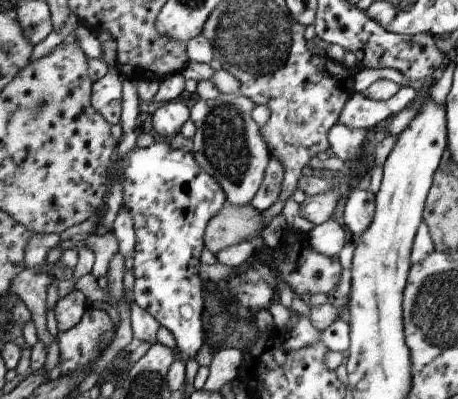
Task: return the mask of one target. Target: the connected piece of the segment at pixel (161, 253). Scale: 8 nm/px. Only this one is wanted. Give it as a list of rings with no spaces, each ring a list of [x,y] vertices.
[[[155,139],[153,145],[147,148],[135,147],[120,160],[113,159],[109,171],[109,183],[115,180],[122,183],[121,206],[130,211],[134,227],[132,301],[171,333],[178,360],[184,365],[189,359],[195,359],[199,347],[204,343],[203,282],[197,276],[196,267],[200,263],[199,253],[203,247],[202,235],[206,223],[222,208],[226,201],[224,193],[211,176],[199,169],[191,152],[185,152],[184,149],[173,150],[169,147],[169,143],[164,143],[162,139]]]

